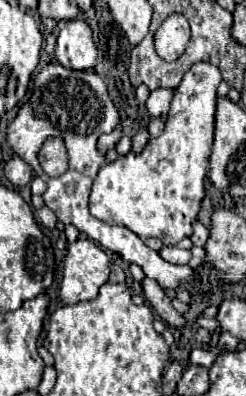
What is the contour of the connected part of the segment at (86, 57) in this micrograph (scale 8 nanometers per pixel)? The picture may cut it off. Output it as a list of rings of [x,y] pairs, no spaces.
[[[68,20],[58,34],[54,56],[64,68],[88,70],[94,68],[98,50],[92,40],[92,30],[84,20]]]

